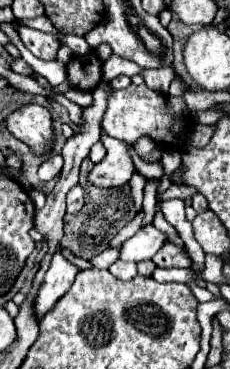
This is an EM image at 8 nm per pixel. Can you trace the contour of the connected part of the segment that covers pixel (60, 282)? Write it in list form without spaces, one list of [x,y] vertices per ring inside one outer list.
[[[62,253],[54,255],[50,269],[44,277],[44,283],[34,299],[34,313],[38,319],[42,319],[44,313],[48,313],[48,309],[54,307],[54,303],[72,287],[72,281],[78,271],[80,267],[68,261]]]

